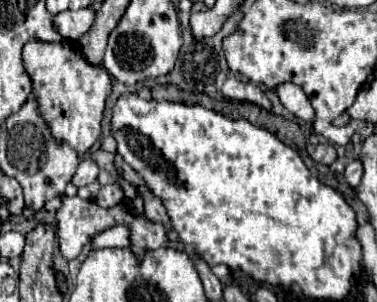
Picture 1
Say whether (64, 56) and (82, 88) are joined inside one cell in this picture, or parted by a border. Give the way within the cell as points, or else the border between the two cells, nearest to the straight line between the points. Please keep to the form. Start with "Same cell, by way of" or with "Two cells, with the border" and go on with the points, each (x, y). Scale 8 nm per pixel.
Same cell, by way of (83, 72)

